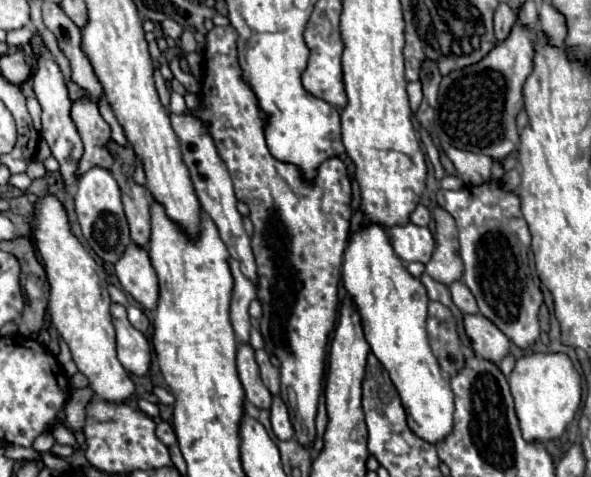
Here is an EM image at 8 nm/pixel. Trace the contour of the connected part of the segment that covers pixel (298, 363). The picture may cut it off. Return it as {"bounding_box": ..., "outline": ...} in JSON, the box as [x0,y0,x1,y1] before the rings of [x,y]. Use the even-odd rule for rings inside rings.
{"bounding_box":[196,28,350,448],"outline":[[[212,28],[206,36],[204,50],[204,82],[202,82],[202,114],[196,114],[204,124],[208,124],[208,132],[218,148],[222,162],[232,174],[234,192],[240,202],[250,208],[250,220],[254,224],[252,250],[258,264],[258,300],[262,304],[264,316],[260,320],[260,332],[264,336],[266,352],[278,356],[280,360],[280,378],[282,378],[282,398],[290,414],[290,422],[294,428],[294,438],[310,448],[316,438],[316,414],[318,400],[322,390],[322,374],[324,374],[324,358],[328,336],[336,322],[336,306],[338,306],[338,282],[342,268],[342,254],[348,242],[350,230],[350,178],[346,166],[340,158],[330,158],[318,168],[318,176],[314,186],[308,186],[300,170],[292,164],[278,162],[270,156],[266,140],[264,140],[264,122],[266,116],[258,108],[256,96],[242,80],[242,70],[238,66],[236,56],[236,40],[238,34],[234,28]]]}

